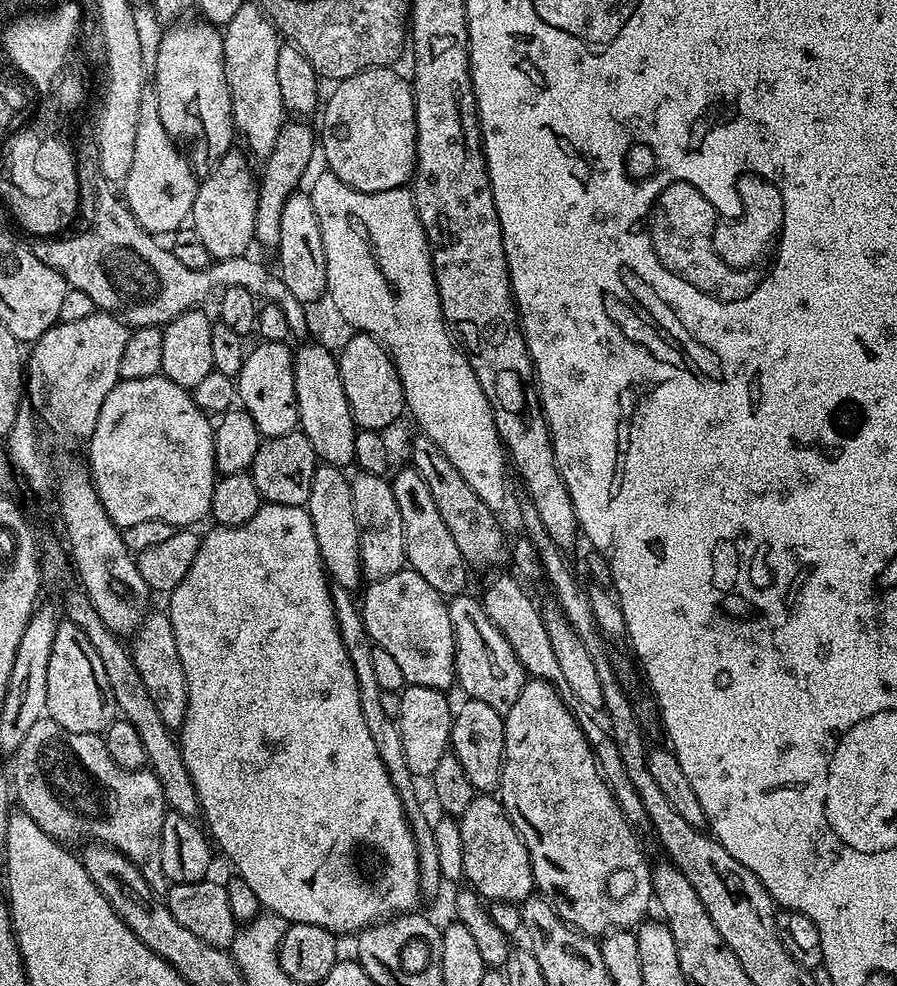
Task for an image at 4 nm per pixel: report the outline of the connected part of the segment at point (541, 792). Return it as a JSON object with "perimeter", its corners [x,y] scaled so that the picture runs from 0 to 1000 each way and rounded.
{"perimeter":[[[590,689],[584,695],[582,704],[577,704],[577,712],[573,712],[573,716],[569,716],[569,720],[562,726],[562,776],[557,786],[555,810],[561,815],[562,820],[566,823],[566,827],[571,829],[575,839],[580,841],[581,848],[584,849],[584,857],[591,866],[591,874],[593,875],[595,897],[601,908],[614,916],[616,923],[630,936],[654,949],[672,951],[679,945],[708,942],[724,928],[724,926],[721,927],[722,920],[728,920],[729,917],[727,880],[718,873],[718,864],[713,861],[712,854],[709,853],[710,845],[698,834],[690,815],[682,808],[682,802],[678,800],[678,794],[673,792],[667,781],[662,765],[642,731],[641,721],[637,717],[633,719],[629,715],[630,707],[628,705],[624,707],[620,702],[623,702],[621,695],[612,694],[610,690]]]}

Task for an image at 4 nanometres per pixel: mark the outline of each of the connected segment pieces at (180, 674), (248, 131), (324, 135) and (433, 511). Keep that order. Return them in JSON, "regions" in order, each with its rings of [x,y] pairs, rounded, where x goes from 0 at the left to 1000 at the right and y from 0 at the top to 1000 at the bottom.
{"regions":[[[[166,620],[155,641],[151,642],[146,650],[145,662],[181,732],[188,740],[200,740],[205,734],[210,719],[207,680],[203,680],[203,667],[198,667],[198,651],[194,651],[194,635],[186,623],[182,620]]],[[[283,2],[265,6],[265,14],[261,14],[261,18],[249,25],[247,35],[252,83],[259,104],[259,125],[266,141],[268,138],[272,141],[271,149],[282,159],[285,157],[298,160],[305,152],[305,144],[310,144],[310,136],[319,125],[319,113],[309,78],[309,60],[314,38],[299,15]]],[[[429,67],[427,69],[410,69],[406,73],[395,75],[390,79],[378,82],[373,86],[375,89],[366,97],[366,106],[360,106],[361,112],[361,127],[355,130],[355,150],[359,155],[361,154],[361,162],[365,173],[372,175],[372,177],[386,185],[386,189],[390,189],[400,195],[425,195],[426,193],[439,193],[440,191],[449,191],[458,184],[464,172],[464,109],[462,108],[462,95],[459,94],[459,86],[454,80],[450,81],[441,73],[436,73],[436,68]]],[[[452,473],[435,490],[439,497],[439,509],[444,509],[444,521],[448,521],[448,542],[453,542],[454,575],[460,576],[488,602],[497,606],[518,603],[522,592],[524,573],[515,566],[515,558],[506,550],[502,538],[497,538],[497,529],[493,529],[493,521],[488,521],[488,513],[484,513],[484,501],[479,501],[479,493],[470,489],[470,481],[458,473]]]]}

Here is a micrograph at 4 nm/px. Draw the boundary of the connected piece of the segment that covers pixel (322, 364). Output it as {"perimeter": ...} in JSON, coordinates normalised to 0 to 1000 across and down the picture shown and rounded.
{"perimeter":[[[353,347],[336,348],[336,353],[329,354],[328,360],[328,391],[330,392],[330,407],[334,417],[333,437],[346,444],[346,452],[350,452],[353,468],[371,471],[377,476],[387,476],[387,471],[395,468],[395,444],[399,437],[395,424],[390,420],[390,408],[386,408],[386,396],[381,391],[379,370],[376,362]]]}

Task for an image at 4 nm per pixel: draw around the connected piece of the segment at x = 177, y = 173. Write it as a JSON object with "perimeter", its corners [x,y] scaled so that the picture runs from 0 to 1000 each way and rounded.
{"perimeter":[[[173,88],[158,91],[158,108],[154,112],[154,133],[149,140],[149,164],[145,164],[145,176],[136,184],[136,202],[149,221],[162,233],[171,237],[192,237],[206,230],[214,218],[221,190],[211,159],[195,150],[194,139],[181,128],[181,116],[176,116],[176,99]]]}

